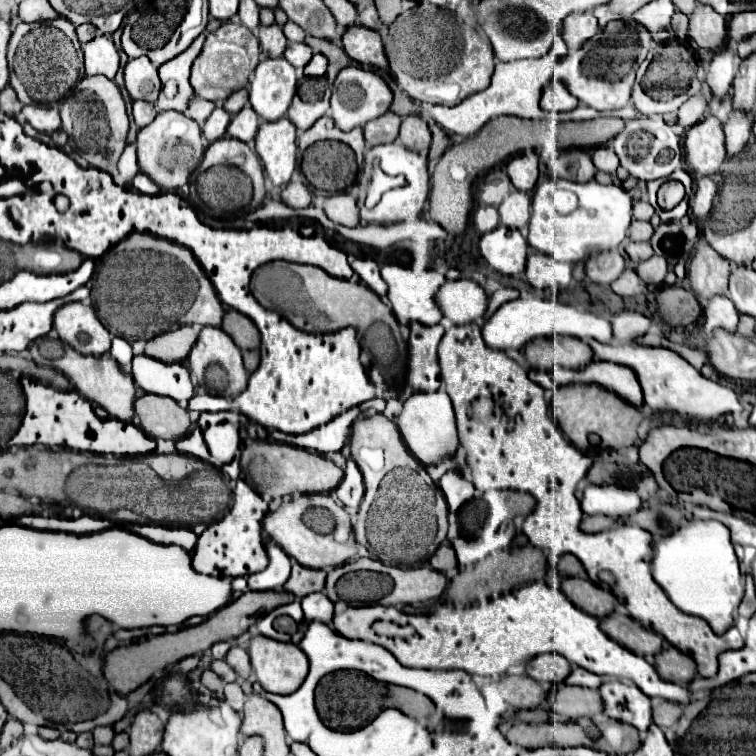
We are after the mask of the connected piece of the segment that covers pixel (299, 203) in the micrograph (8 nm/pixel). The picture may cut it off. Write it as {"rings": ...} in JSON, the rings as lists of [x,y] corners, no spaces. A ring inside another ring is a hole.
{"rings":[[[294,180],[290,182],[284,190],[282,190],[282,202],[290,208],[308,208],[310,206],[310,192],[308,188],[300,182],[300,180]]]}

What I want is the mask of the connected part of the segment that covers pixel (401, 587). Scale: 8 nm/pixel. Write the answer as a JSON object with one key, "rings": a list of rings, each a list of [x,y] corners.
{"rings":[[[366,558],[366,566],[360,570],[374,570],[388,574],[394,580],[394,588],[388,596],[380,600],[384,606],[396,606],[396,604],[414,604],[414,602],[424,602],[424,600],[434,600],[440,598],[444,592],[448,580],[442,572],[420,566],[420,568],[396,568],[396,566],[386,566],[378,564],[374,560]]]}

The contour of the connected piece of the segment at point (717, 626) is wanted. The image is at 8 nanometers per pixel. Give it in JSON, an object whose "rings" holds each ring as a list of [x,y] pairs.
{"rings":[[[692,520],[672,536],[656,536],[652,546],[652,576],[670,602],[686,614],[704,618],[716,634],[724,634],[732,626],[732,612],[744,596],[738,558],[728,528],[716,520]]]}

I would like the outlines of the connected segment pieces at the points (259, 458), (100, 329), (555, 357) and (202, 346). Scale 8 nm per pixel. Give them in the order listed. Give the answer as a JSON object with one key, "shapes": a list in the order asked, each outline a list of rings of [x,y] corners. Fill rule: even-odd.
{"shapes":[[[[252,442],[244,454],[240,466],[252,466],[246,470],[256,488],[274,490],[276,498],[290,494],[328,494],[332,492],[344,478],[344,470],[338,468],[332,460],[286,444],[268,444],[268,442]]],[[[82,302],[64,304],[54,316],[54,330],[80,354],[102,356],[110,350],[112,334],[100,324],[94,308]]],[[[572,336],[556,338],[536,338],[524,348],[526,360],[532,368],[552,370],[554,366],[582,370],[594,360],[590,346]]],[[[206,326],[200,330],[198,342],[188,356],[188,364],[198,366],[198,368],[194,368],[198,374],[202,374],[206,370],[206,366],[202,368],[202,364],[220,366],[228,376],[228,388],[224,390],[226,396],[238,396],[242,390],[246,390],[248,372],[242,364],[240,348],[220,328]]]]}

